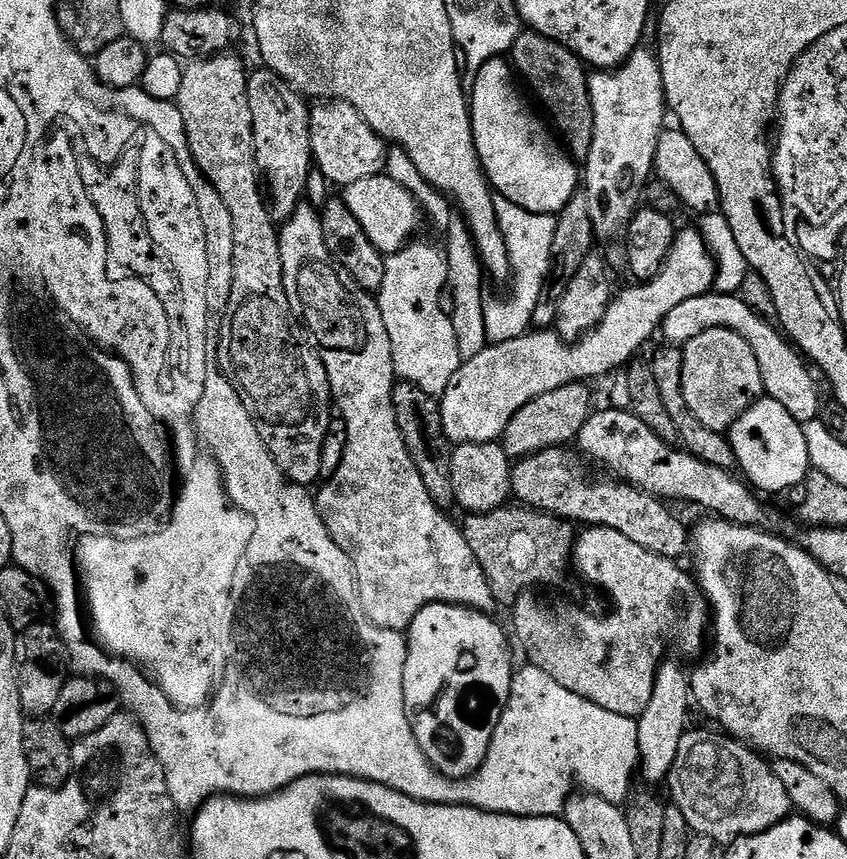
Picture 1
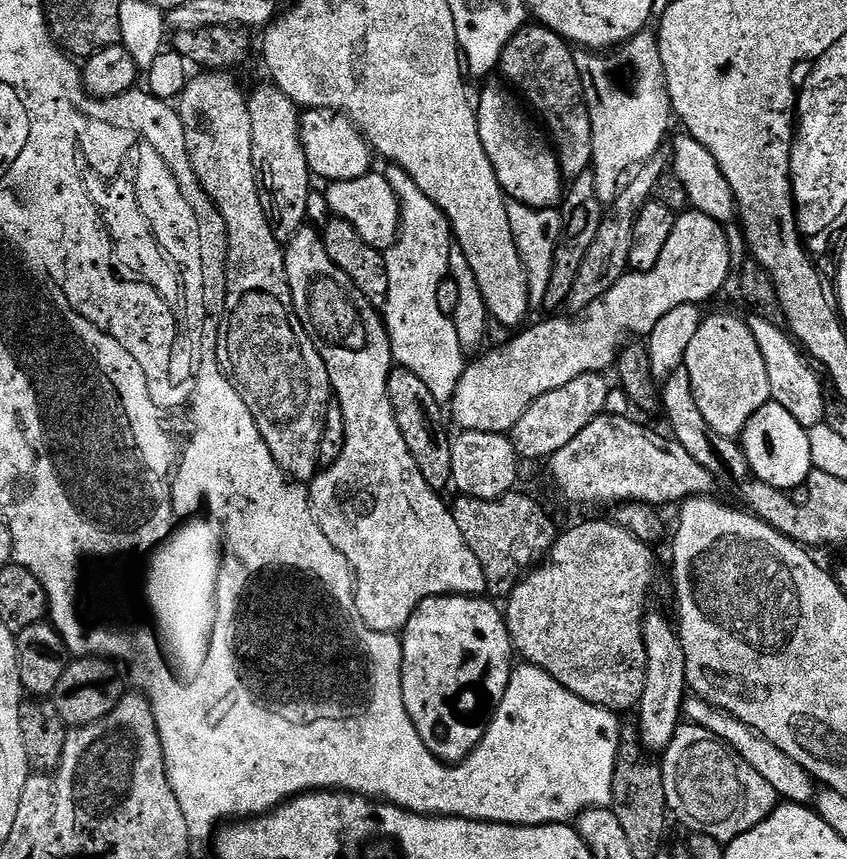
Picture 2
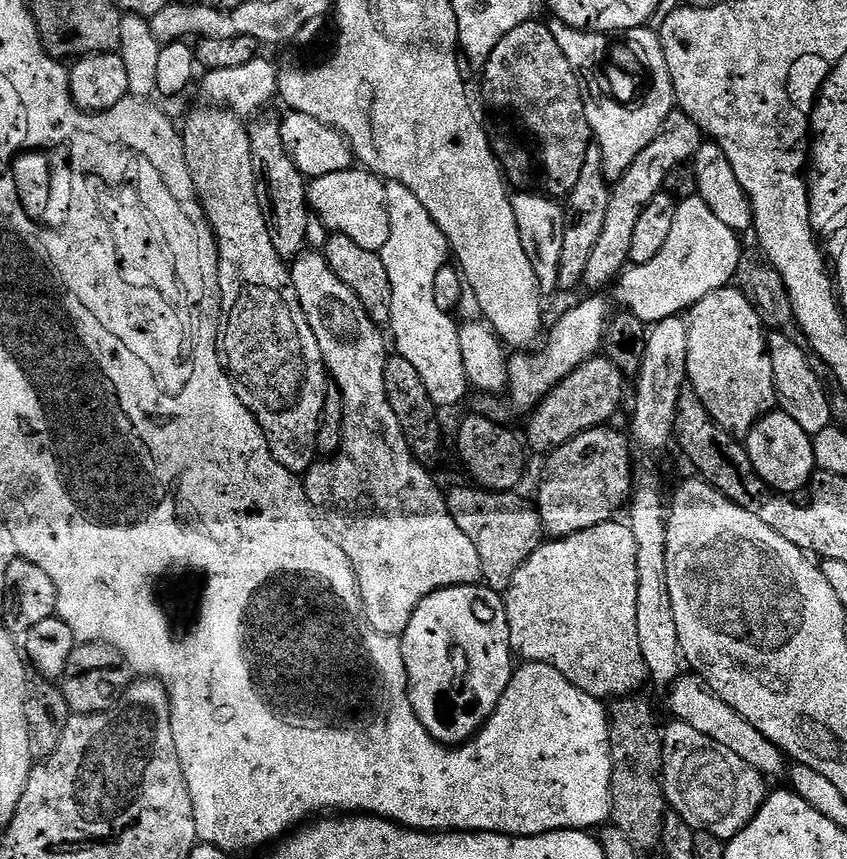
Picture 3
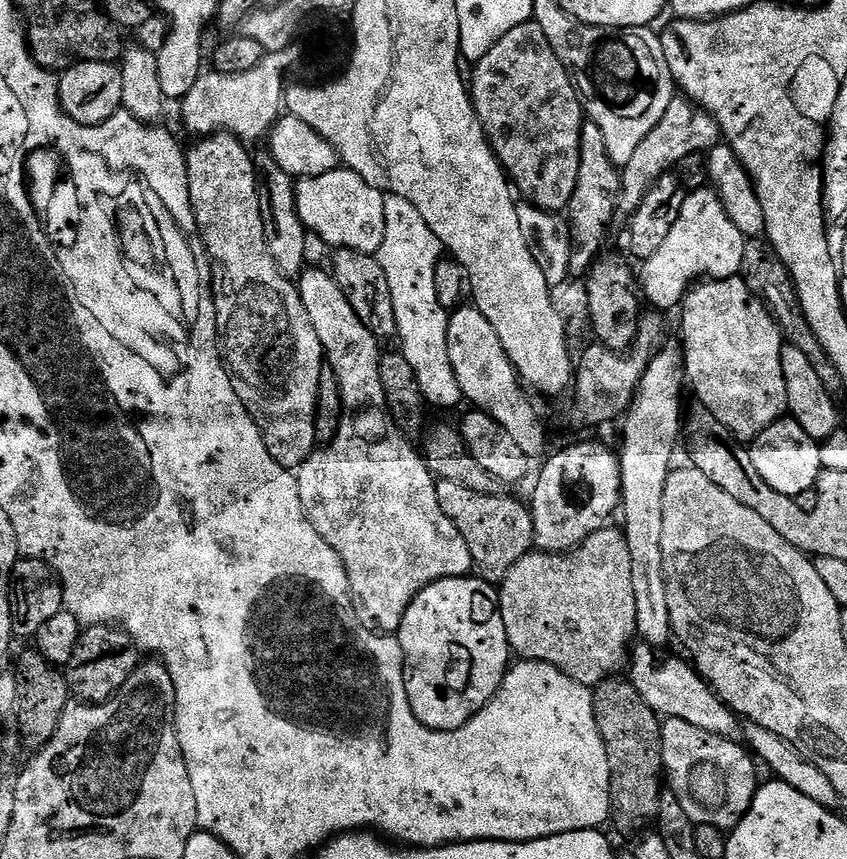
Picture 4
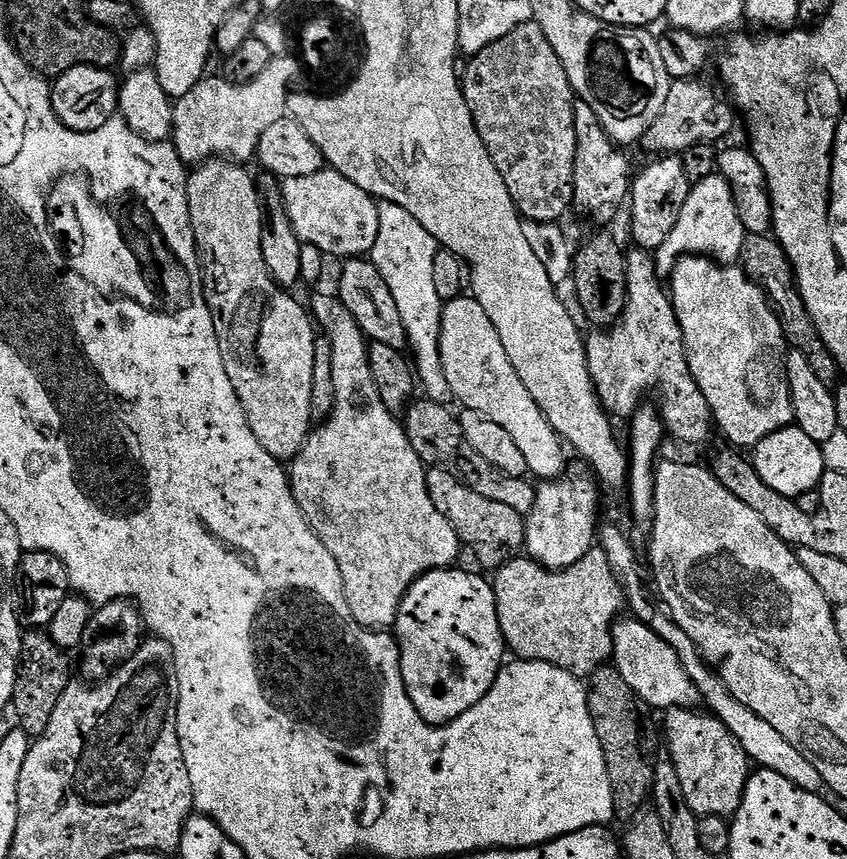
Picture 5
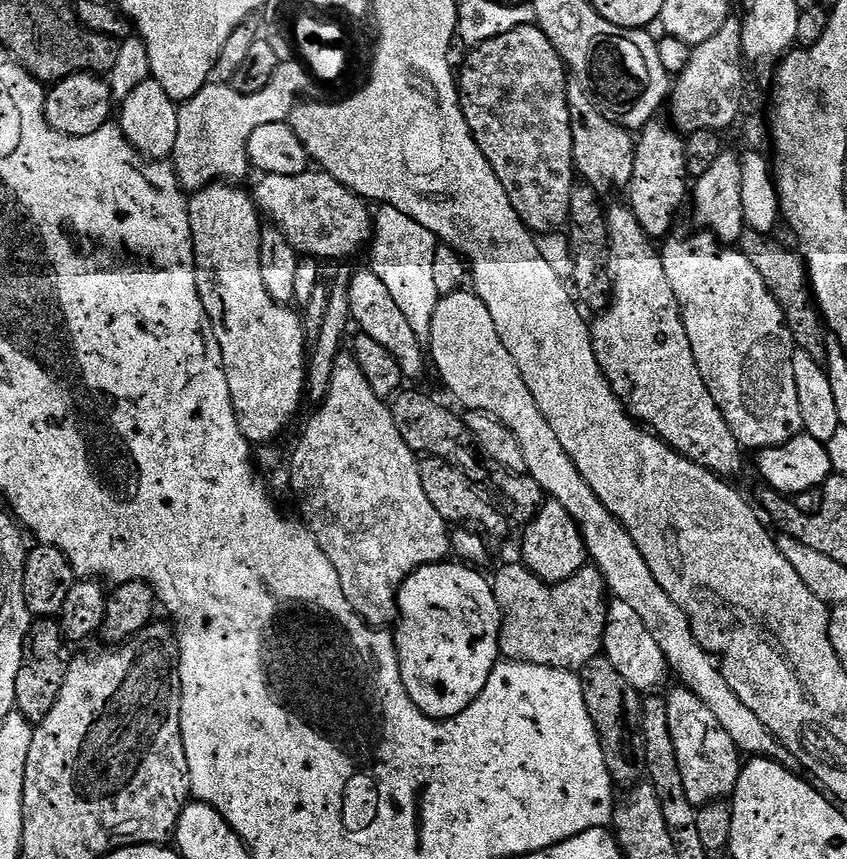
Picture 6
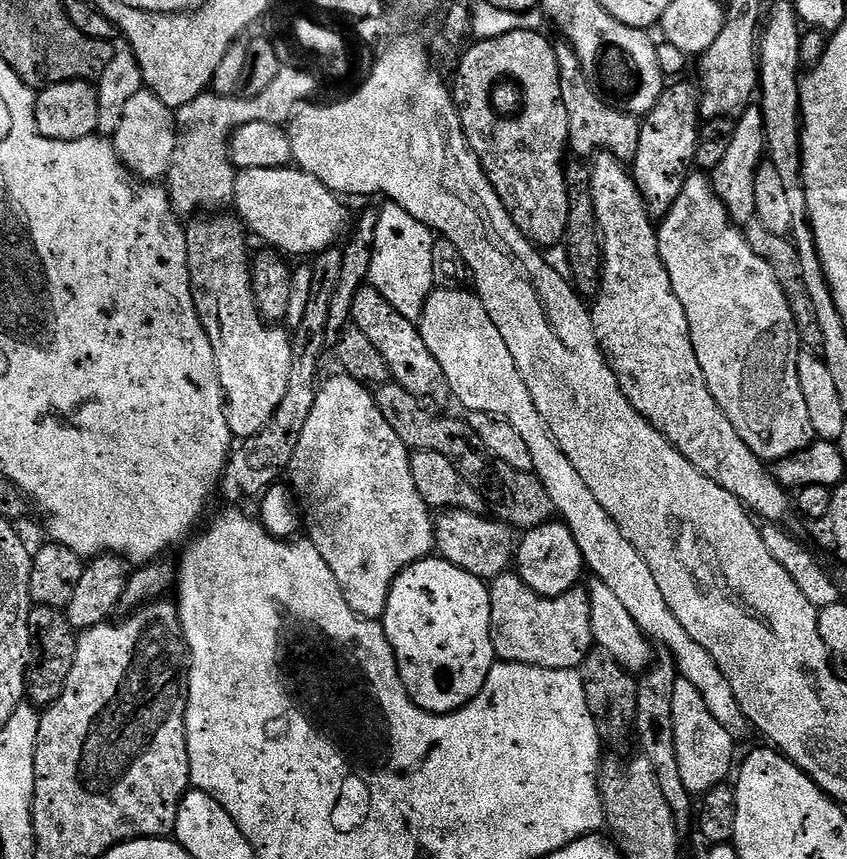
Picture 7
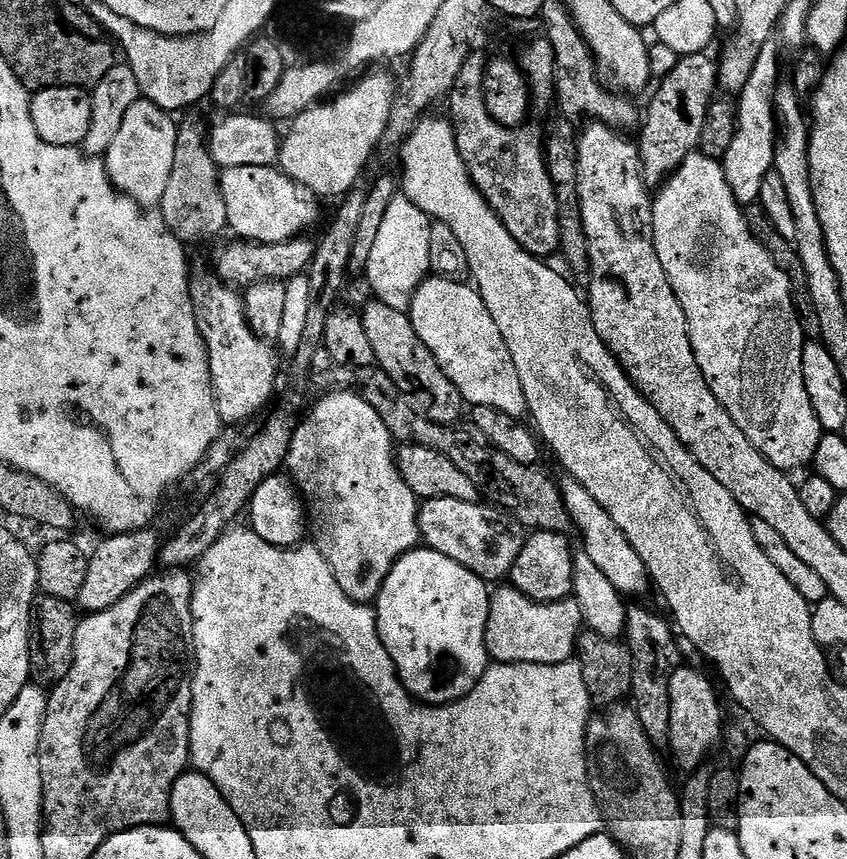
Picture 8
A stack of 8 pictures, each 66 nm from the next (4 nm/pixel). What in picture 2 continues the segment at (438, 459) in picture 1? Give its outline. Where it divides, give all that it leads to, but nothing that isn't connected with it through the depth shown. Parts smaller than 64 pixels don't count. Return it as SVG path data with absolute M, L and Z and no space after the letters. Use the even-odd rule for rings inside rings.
M399 366L393 367L390 378L386 382L386 390L390 398L390 410L394 410L394 422L398 422L398 430L402 430L402 438L406 438L406 450L418 462L418 470L422 470L422 478L435 492L443 493L452 482L450 470L450 450L453 437L448 436L448 428L444 425L446 420L445 405L430 394L430 389L413 374Z

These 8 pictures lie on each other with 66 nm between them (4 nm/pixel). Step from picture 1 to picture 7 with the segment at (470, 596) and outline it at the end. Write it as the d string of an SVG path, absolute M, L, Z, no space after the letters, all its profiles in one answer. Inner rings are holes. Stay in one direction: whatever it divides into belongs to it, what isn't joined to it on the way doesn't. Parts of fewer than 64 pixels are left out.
M347 374L339 375L332 376L325 384L323 381L319 385L314 398L314 406L310 410L310 418L306 418L306 427L302 429L302 438L298 438L298 450L294 450L294 458L290 462L286 476L290 481L292 491L296 493L300 501L302 524L306 532L308 528L307 539L316 547L318 554L326 558L326 566L330 566L338 586L344 591L344 597L350 610L354 610L354 614L367 620L380 620L386 610L388 595L397 574L414 562L427 560L433 555L436 548L436 525L428 503L422 498L422 494L418 494L418 486L414 486L410 449L402 442L402 438L398 438L398 434L394 434L390 422L386 422L382 410L376 405L375 395L354 377Z

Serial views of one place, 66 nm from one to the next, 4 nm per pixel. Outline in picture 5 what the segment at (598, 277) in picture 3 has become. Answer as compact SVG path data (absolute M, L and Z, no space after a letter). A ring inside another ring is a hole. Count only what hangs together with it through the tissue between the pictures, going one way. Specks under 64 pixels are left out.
M704 78L672 80L670 94L666 94L666 106L662 106L662 114L654 118L654 126L646 130L642 148L652 152L648 154L682 154L690 146L717 142L730 135L738 112L731 99L721 89L720 92L711 88Z

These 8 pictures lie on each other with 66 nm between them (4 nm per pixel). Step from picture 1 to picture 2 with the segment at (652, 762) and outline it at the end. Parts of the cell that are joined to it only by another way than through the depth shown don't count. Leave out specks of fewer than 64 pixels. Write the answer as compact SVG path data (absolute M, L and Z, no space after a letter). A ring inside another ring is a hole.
M645 611L644 614L644 649L648 661L644 667L644 693L638 705L638 739L649 753L660 754L681 731L684 701L689 687L686 658L677 625L673 621L671 624L662 613L652 611Z

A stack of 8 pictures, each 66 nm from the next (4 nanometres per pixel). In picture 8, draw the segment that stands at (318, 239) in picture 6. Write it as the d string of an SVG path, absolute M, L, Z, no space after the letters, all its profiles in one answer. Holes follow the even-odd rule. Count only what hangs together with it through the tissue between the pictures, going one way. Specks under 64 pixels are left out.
M234 166L225 168L220 174L220 193L226 202L228 228L236 231L241 241L254 244L281 244L287 240L303 237L320 220L318 197L302 185L293 182L279 167L273 166Z

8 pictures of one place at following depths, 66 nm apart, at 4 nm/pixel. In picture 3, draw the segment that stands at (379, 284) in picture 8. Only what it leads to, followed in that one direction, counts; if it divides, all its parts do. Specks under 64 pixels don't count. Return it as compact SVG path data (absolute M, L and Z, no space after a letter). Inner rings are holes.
M387 181L384 185L384 204L388 208L390 234L380 257L386 274L390 274L392 291L392 323L390 331L396 339L395 351L406 362L414 365L414 371L422 378L430 398L437 409L452 408L460 404L470 393L466 368L462 366L460 328L449 313L438 310L434 303L434 278L450 260L446 234L438 230L438 222L430 218L430 210L418 202L411 190L402 182Z

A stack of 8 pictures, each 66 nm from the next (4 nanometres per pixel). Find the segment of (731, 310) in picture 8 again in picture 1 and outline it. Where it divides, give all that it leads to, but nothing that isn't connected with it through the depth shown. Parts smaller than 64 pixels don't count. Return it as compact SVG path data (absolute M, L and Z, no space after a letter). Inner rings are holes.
M715 328L698 334L698 338L683 345L682 351L683 394L690 414L694 414L702 426L726 434L734 422L750 410L753 400L765 395L762 370L758 358L754 358L754 350L750 350L750 342L734 334L734 330Z

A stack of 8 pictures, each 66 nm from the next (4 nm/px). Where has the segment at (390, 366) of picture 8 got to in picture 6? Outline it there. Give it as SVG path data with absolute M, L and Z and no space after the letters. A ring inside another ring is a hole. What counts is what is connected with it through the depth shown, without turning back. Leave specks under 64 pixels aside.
M370 270L352 272L352 281L348 287L348 297L350 298L350 314L352 315L351 323L360 327L359 331L365 336L374 338L374 342L390 350L402 370L405 381L411 382L416 380L424 372L424 360L426 364L426 348L414 334L410 326L410 321L402 315L402 309L398 307L398 302L394 302L394 297L390 295L390 290Z

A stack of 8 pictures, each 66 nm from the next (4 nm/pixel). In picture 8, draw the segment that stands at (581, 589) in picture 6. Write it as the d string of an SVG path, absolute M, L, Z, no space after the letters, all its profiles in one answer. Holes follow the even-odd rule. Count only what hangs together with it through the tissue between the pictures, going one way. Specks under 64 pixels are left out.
M514 587L495 589L486 618L488 659L498 664L561 664L577 655L584 627L582 610L574 598L538 604Z

